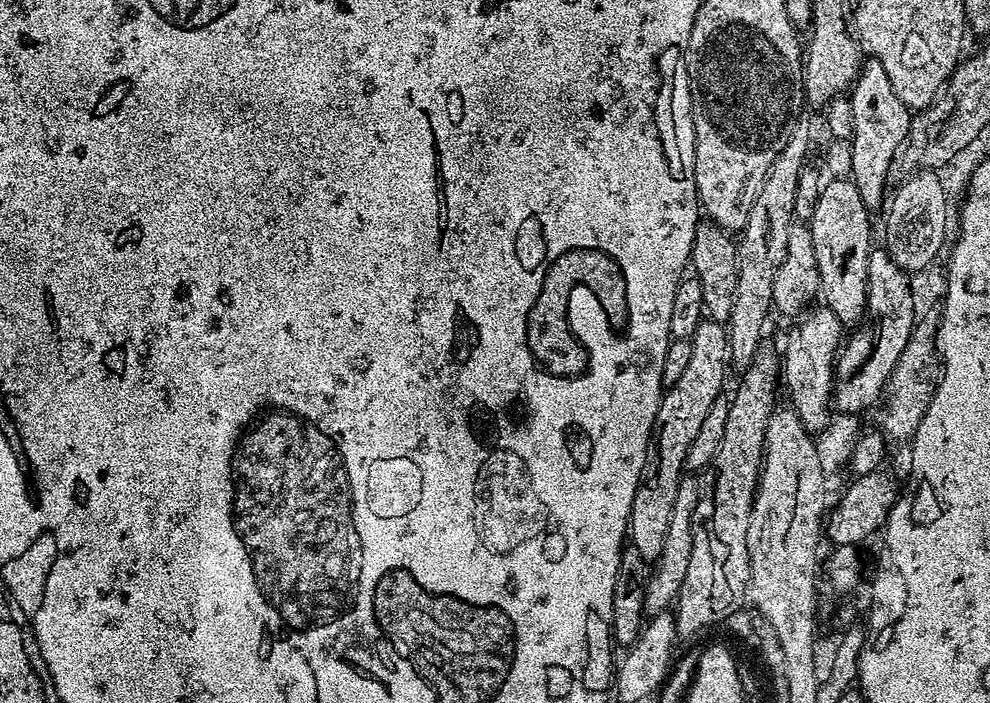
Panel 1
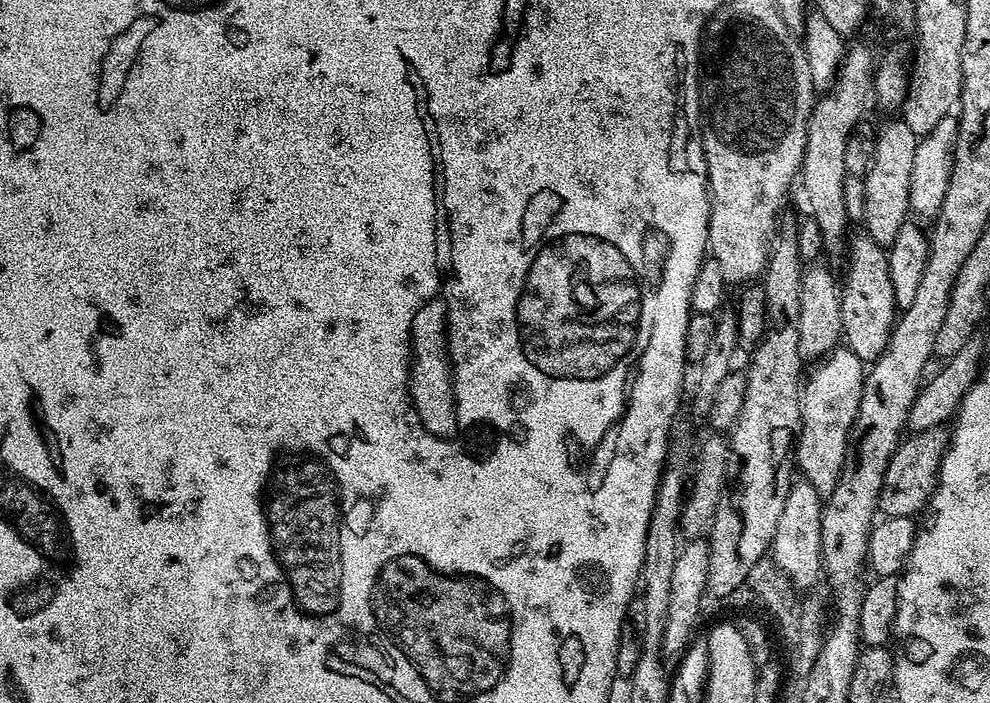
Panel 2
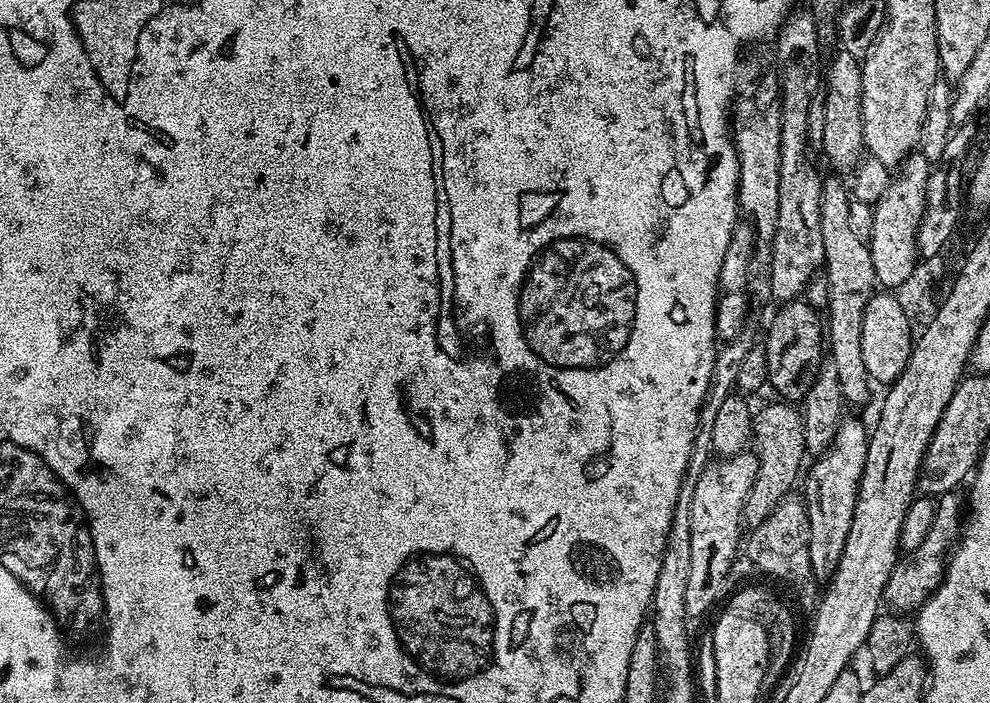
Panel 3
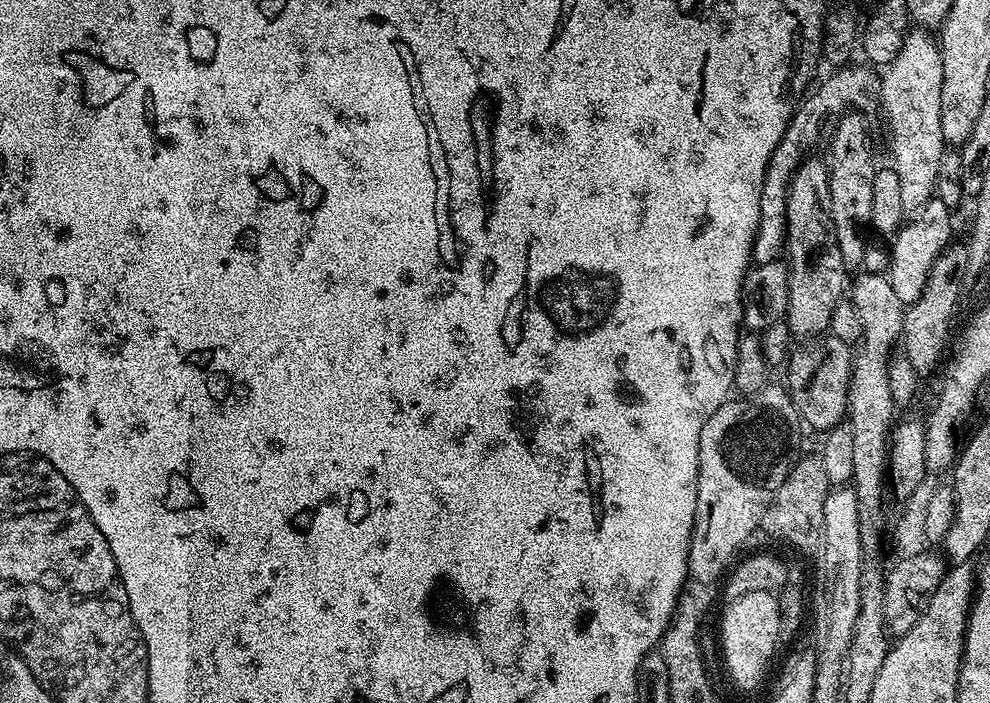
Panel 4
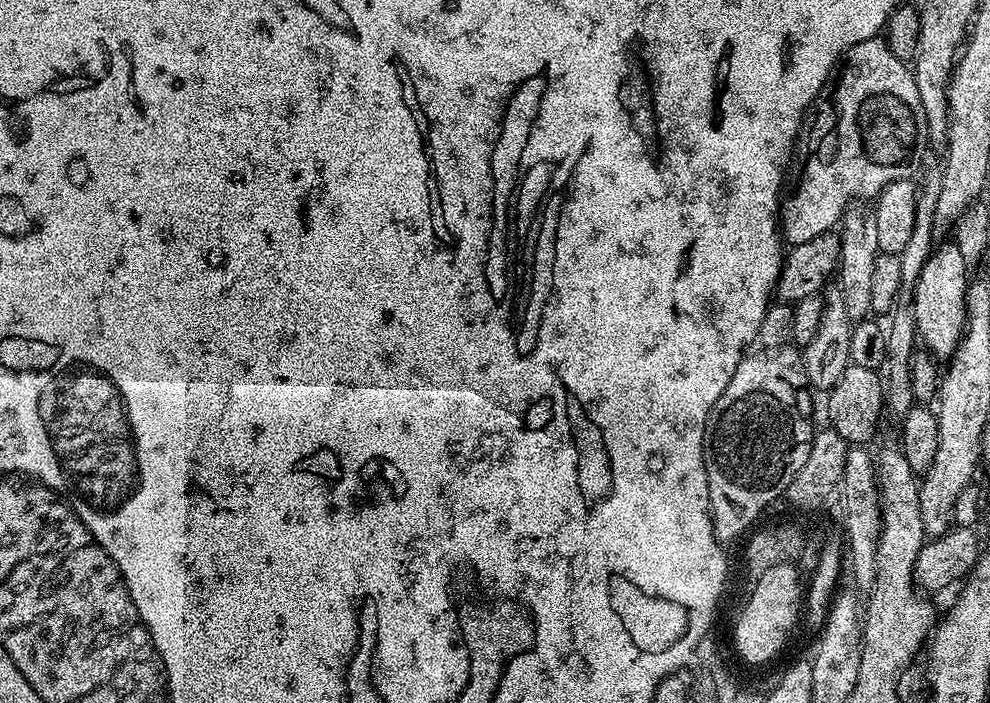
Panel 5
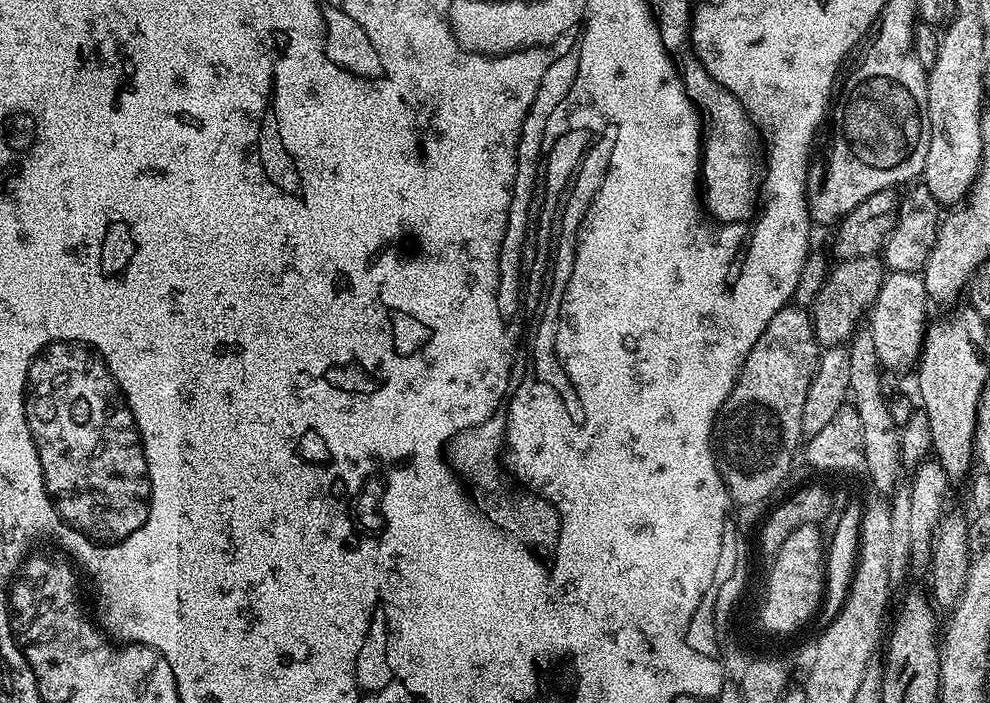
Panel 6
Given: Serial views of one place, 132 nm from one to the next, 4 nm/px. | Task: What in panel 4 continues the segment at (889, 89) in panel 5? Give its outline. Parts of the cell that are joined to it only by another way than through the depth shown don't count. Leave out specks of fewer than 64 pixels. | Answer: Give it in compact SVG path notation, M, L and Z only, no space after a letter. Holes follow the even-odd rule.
M845 66L831 73L833 76L813 94L809 100L801 99L792 113L786 134L780 140L772 161L768 163L766 178L762 182L760 199L760 221L756 227L756 240L752 244L752 258L756 264L765 264L771 260L780 260L786 244L784 226L784 199L788 197L788 184L792 173L800 167L802 161L815 144L823 145L826 130L836 127L836 121L849 110L864 110L868 103L873 103L878 92L878 76L872 72L855 72L852 66Z

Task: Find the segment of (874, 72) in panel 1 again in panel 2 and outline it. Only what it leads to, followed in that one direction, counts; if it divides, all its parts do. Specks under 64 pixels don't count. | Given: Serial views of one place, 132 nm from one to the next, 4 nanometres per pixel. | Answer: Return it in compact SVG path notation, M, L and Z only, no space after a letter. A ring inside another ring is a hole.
M896 118L884 124L875 133L876 149L874 158L863 177L865 184L865 212L862 219L863 231L874 243L887 250L891 248L898 230L909 219L908 211L910 170L914 170L914 150L918 138L903 118Z

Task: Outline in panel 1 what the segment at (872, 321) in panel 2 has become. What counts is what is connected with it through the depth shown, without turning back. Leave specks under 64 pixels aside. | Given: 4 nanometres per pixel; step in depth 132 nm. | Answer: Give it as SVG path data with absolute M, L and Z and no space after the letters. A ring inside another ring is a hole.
M829 179L821 187L820 197L814 206L814 218L810 222L814 238L814 258L818 258L823 307L834 310L834 314L845 326L859 325L864 319L864 307L868 304L868 259L874 247L872 224L868 221L868 216L870 210L862 202L862 194L858 194L851 179Z

